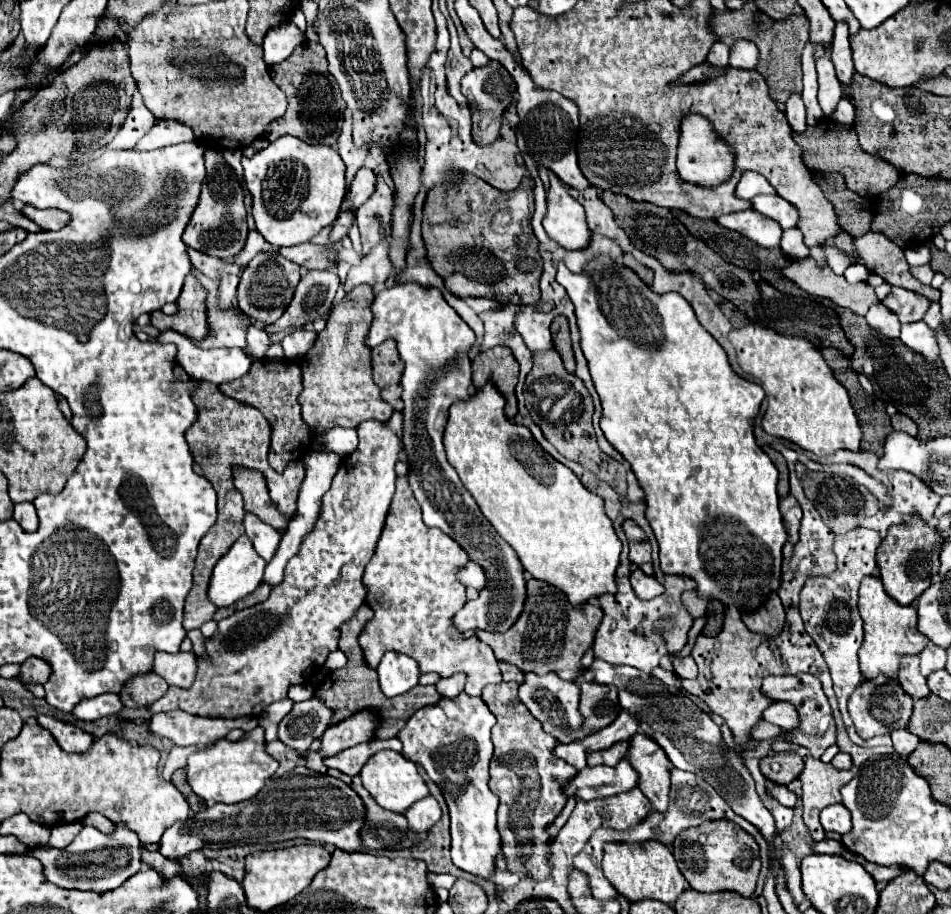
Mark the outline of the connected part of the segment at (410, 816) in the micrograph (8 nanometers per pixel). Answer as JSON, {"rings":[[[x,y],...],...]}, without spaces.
{"rings":[[[433,794],[417,800],[407,812],[405,812],[407,820],[409,820],[409,828],[413,828],[415,832],[423,832],[423,830],[431,830],[433,824],[441,818],[441,806],[435,800]]]}

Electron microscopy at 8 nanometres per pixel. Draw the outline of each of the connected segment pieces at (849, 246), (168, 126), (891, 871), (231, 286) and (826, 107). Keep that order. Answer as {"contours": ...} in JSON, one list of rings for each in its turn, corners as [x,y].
{"contours":[[[[841,232],[837,238],[833,238],[833,240],[827,240],[825,244],[837,244],[841,250],[845,250],[845,252],[849,252],[855,260],[859,260],[859,256],[857,256],[857,250],[853,248],[853,238],[847,234],[847,232]]],[[[157,120],[155,126],[137,142],[135,150],[155,150],[179,142],[189,142],[195,139],[194,133],[188,126],[177,120]]],[[[845,850],[843,852],[843,858],[847,858],[847,860],[857,860],[877,882],[891,882],[891,880],[895,880],[897,876],[901,876],[903,872],[909,872],[909,868],[903,866],[879,866],[879,864],[873,864],[873,862],[867,862],[867,860],[863,860],[861,856],[855,856],[853,852],[849,852],[849,850]]],[[[223,276],[221,278],[219,294],[217,294],[217,302],[219,302],[221,312],[233,310],[233,296],[237,290],[237,282],[239,282],[239,276]]],[[[831,58],[816,60],[816,71],[819,74],[819,106],[823,108],[825,116],[831,116],[843,96]]]]}

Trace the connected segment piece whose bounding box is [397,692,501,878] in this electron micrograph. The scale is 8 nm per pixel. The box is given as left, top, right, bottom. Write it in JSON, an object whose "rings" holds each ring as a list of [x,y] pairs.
{"rings":[[[461,692],[457,698],[441,698],[437,704],[417,710],[407,726],[397,734],[403,742],[403,756],[423,766],[427,776],[441,788],[449,814],[451,814],[451,860],[457,868],[489,878],[495,868],[495,856],[501,852],[501,838],[497,832],[497,796],[489,790],[489,762],[493,758],[491,728],[495,726],[495,716],[483,702],[483,698],[471,698]]]}

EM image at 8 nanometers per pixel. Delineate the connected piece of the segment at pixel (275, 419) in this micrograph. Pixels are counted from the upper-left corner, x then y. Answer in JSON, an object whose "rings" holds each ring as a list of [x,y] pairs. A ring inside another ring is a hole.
{"rings":[[[255,360],[251,364],[251,370],[237,380],[221,384],[221,392],[227,396],[255,406],[271,424],[271,448],[269,448],[269,464],[273,470],[283,472],[289,462],[299,462],[311,452],[311,432],[305,422],[301,422],[301,410],[297,396],[301,392],[301,368],[299,364],[291,364],[291,360]]]}

